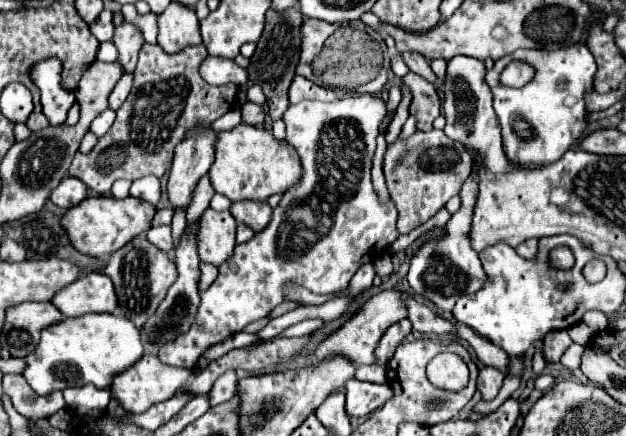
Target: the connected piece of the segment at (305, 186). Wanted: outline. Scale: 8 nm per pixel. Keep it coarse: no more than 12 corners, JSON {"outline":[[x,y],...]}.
{"outline":[[386,102],[282,116],[302,180],[238,244],[194,326],[194,368],[286,300],[346,290],[398,238],[370,180]]}

